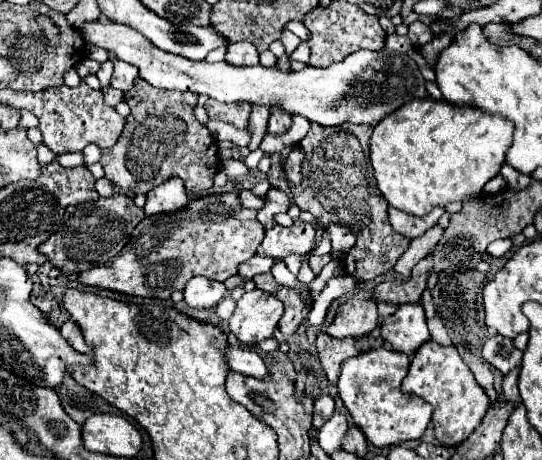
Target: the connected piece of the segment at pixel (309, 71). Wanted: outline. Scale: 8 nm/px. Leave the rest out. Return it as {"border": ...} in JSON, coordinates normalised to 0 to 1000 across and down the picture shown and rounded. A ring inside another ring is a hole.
{"border":[[[172,46],[153,63],[157,89],[194,102],[260,154],[260,167],[293,193],[327,193],[327,198],[360,198],[378,202],[389,215],[408,224],[430,220],[459,220],[485,224],[489,233],[518,228],[533,250],[552,246],[570,263],[589,272],[633,272],[633,267],[677,267],[692,272],[725,237],[747,228],[758,215],[792,211],[784,193],[784,172],[769,146],[769,137],[751,115],[732,111],[659,111],[655,120],[640,120],[629,137],[618,137],[600,150],[566,146],[559,154],[522,159],[511,146],[430,146],[415,133],[382,137],[382,133],[352,133],[334,120],[319,120],[286,102],[275,85],[264,85],[242,59],[227,59],[220,50],[183,50]]]}

